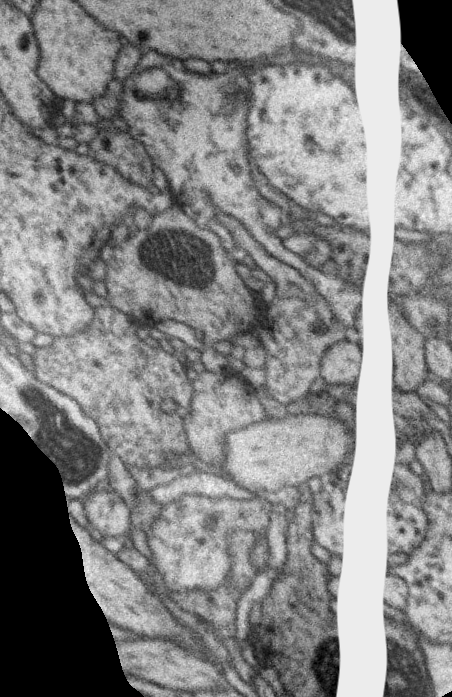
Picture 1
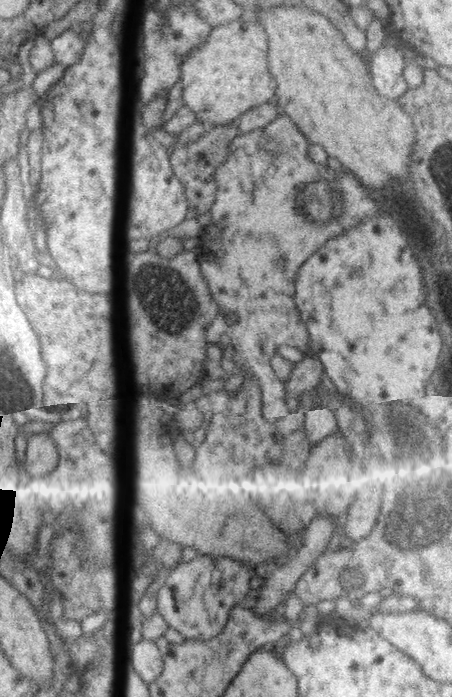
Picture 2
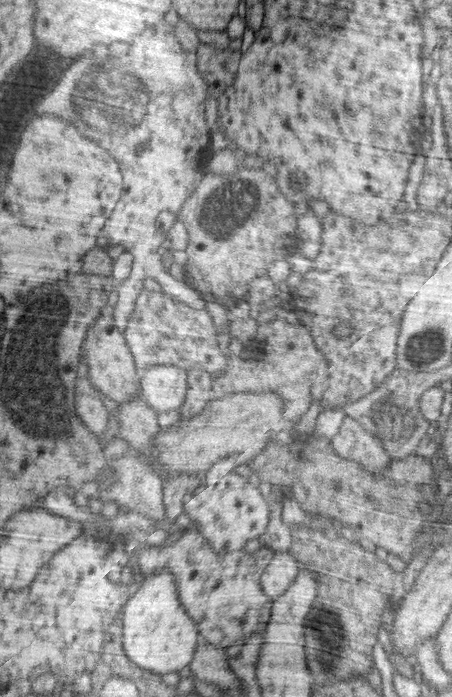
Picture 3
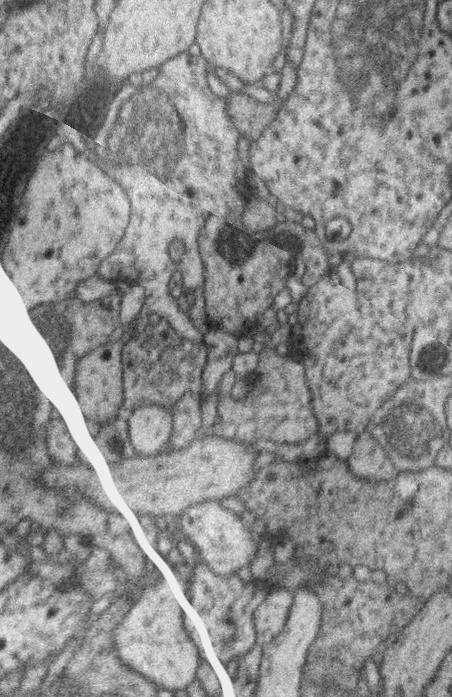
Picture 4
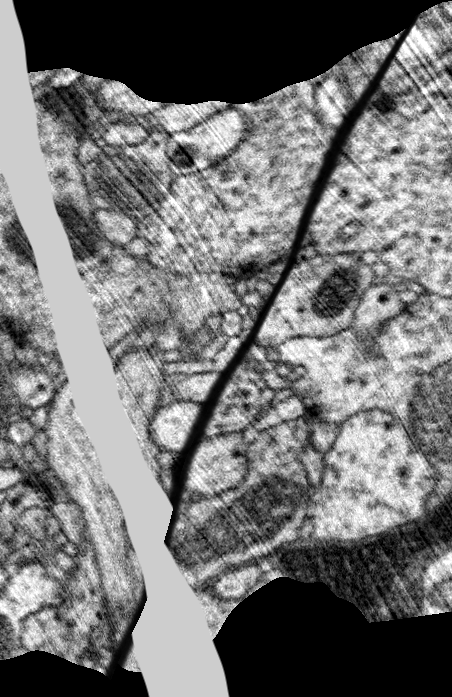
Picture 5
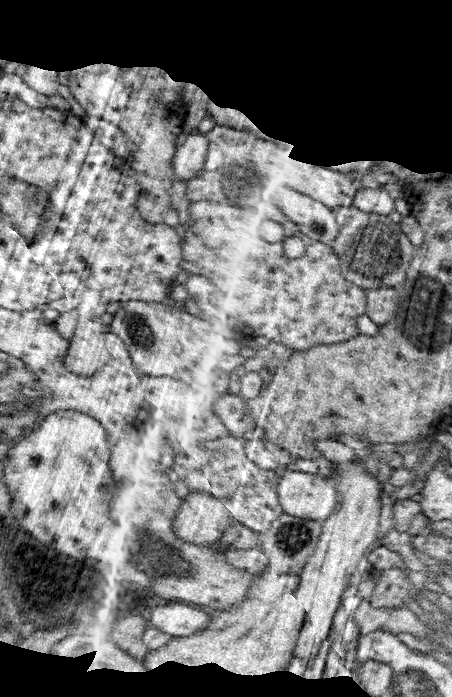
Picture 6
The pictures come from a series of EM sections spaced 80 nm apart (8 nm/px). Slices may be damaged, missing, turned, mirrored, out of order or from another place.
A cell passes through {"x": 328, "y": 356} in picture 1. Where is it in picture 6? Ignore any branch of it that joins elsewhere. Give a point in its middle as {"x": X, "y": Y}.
{"x": 304, "y": 495}

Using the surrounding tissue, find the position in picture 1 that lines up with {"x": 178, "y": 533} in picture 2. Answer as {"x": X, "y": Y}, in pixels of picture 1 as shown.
{"x": 297, "y": 472}

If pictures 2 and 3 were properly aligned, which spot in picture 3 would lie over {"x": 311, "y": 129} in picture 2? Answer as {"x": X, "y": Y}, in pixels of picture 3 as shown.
{"x": 130, "y": 32}

